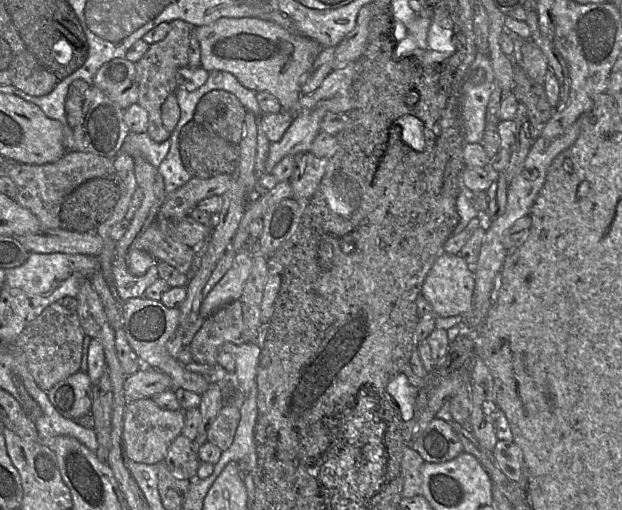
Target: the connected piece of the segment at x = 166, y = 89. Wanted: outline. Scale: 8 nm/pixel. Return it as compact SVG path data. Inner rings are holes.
M173 20L169 23L169 31L166 37L149 45L146 53L135 64L138 85L138 104L148 114L147 133L155 142L164 142L170 139L168 132L161 120L161 106L167 97L177 88L176 74L180 68L189 65L188 49L190 43L190 24L183 20Z

